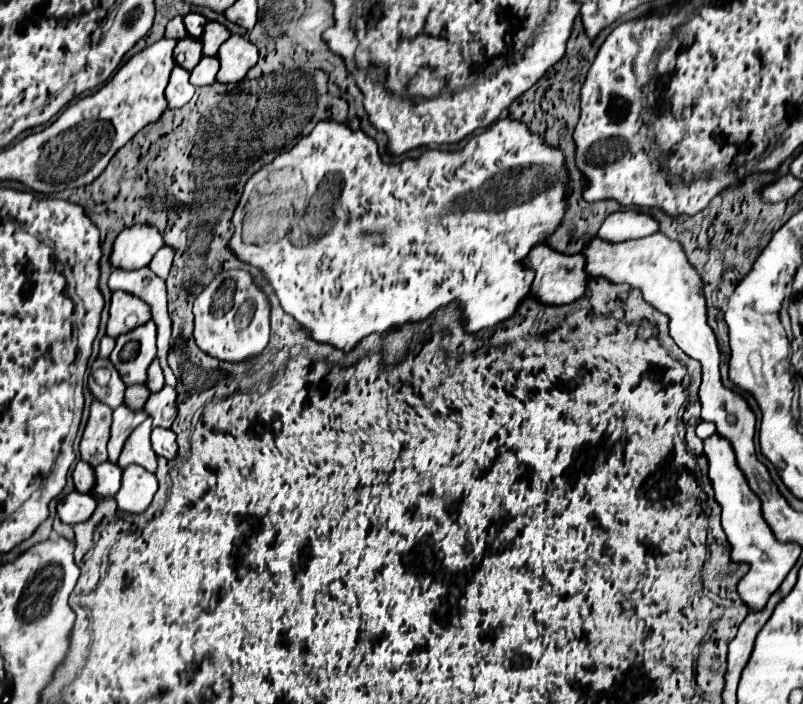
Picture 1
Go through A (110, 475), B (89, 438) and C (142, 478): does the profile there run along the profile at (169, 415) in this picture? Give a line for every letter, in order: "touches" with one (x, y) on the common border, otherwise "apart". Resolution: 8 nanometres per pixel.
A: apart
B: apart
C: apart

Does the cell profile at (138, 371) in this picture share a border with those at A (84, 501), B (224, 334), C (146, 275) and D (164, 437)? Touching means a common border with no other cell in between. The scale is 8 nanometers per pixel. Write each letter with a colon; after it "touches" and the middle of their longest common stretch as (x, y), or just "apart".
A: apart
B: apart
C: touches (156, 335)
D: apart

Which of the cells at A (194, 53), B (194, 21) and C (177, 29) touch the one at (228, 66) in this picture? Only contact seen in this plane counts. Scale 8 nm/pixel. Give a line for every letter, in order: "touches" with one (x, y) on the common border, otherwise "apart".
A: apart
B: apart
C: apart

